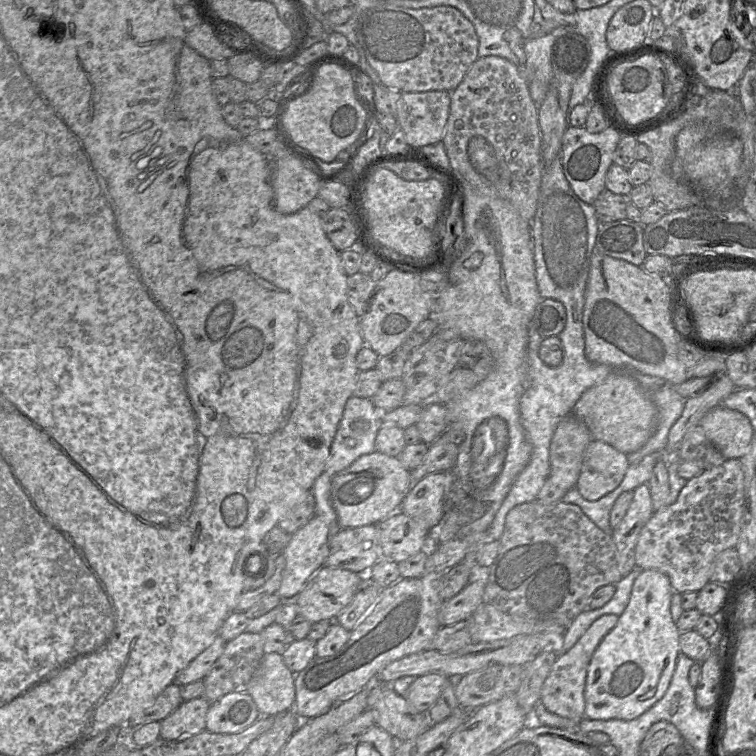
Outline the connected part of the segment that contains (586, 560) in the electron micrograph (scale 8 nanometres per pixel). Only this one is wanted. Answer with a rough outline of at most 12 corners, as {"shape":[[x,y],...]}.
{"shape":[[575,504],[506,515],[484,602],[574,619],[623,575]]}

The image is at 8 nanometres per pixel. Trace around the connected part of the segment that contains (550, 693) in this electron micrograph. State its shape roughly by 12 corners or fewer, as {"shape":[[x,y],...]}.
{"shape":[[600,616],[560,654],[541,689],[548,711],[584,718],[590,660],[615,627]]}

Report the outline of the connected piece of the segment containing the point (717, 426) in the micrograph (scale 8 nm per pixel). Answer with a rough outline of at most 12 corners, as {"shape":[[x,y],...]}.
{"shape":[[718,405],[701,419],[725,459],[748,452],[753,428],[743,413]]}

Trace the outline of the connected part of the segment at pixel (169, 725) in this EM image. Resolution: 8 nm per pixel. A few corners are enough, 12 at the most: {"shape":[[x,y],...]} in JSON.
{"shape":[[183,702],[160,722],[160,738],[178,740],[206,730],[210,704]]}

